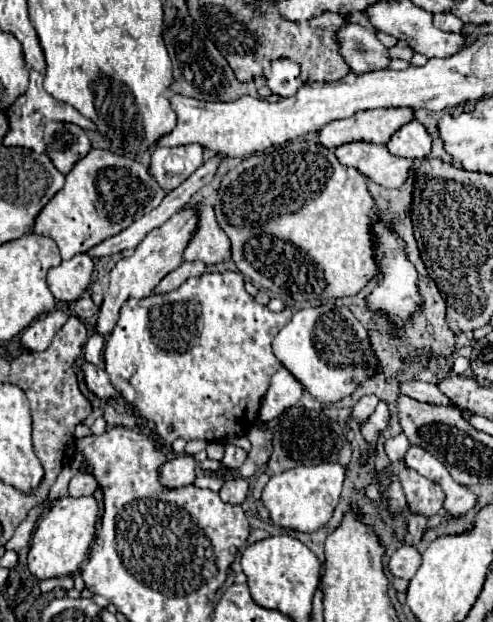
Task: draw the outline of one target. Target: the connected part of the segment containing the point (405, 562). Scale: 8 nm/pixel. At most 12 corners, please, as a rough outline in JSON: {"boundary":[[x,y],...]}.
{"boundary":[[408,544],[388,562],[396,578],[410,580],[420,566],[420,554]]}

